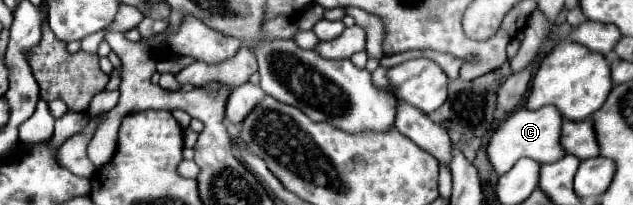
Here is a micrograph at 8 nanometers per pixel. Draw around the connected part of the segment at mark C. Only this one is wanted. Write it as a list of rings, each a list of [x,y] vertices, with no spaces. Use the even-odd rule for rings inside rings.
[[[543,106],[539,110],[525,110],[517,108],[513,110],[505,120],[499,122],[499,126],[491,132],[489,144],[487,144],[487,158],[497,172],[497,176],[509,172],[513,164],[519,158],[531,158],[539,164],[551,164],[565,156],[563,148],[559,148],[559,128],[563,118],[559,116],[559,110],[551,106]]]

